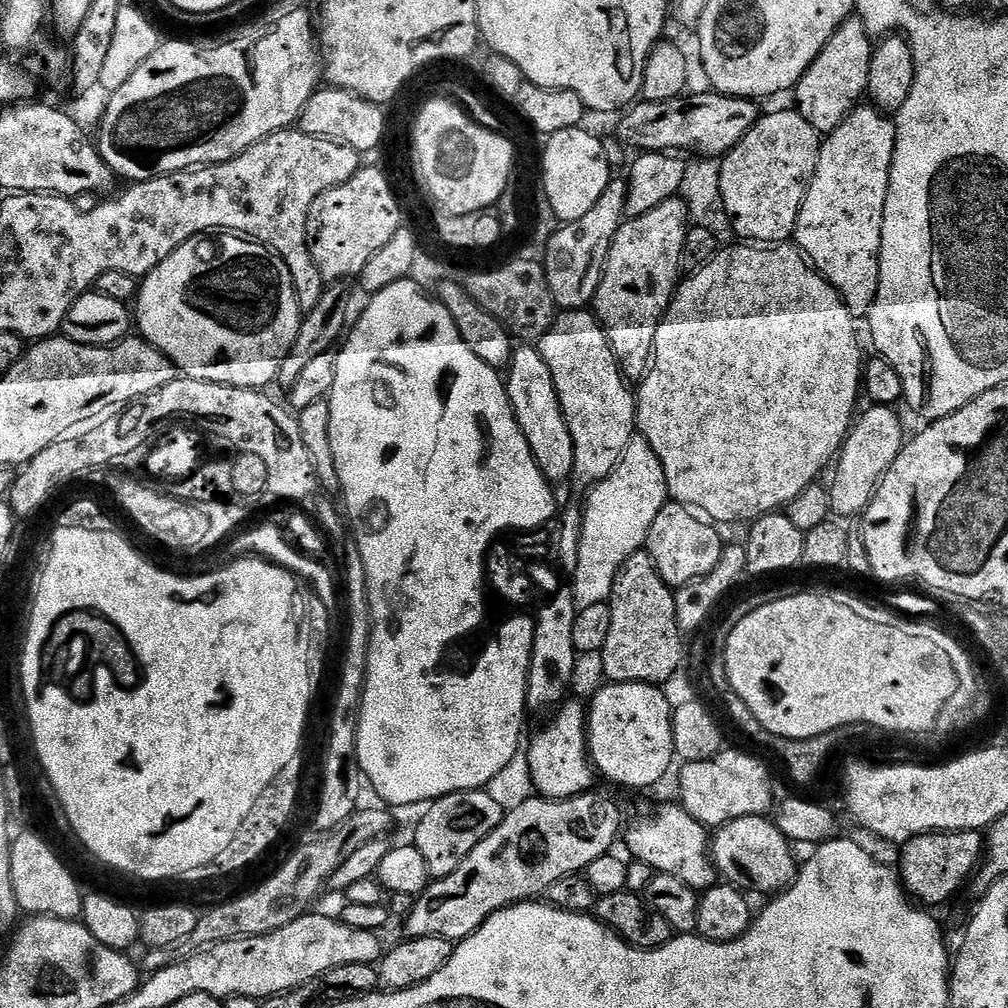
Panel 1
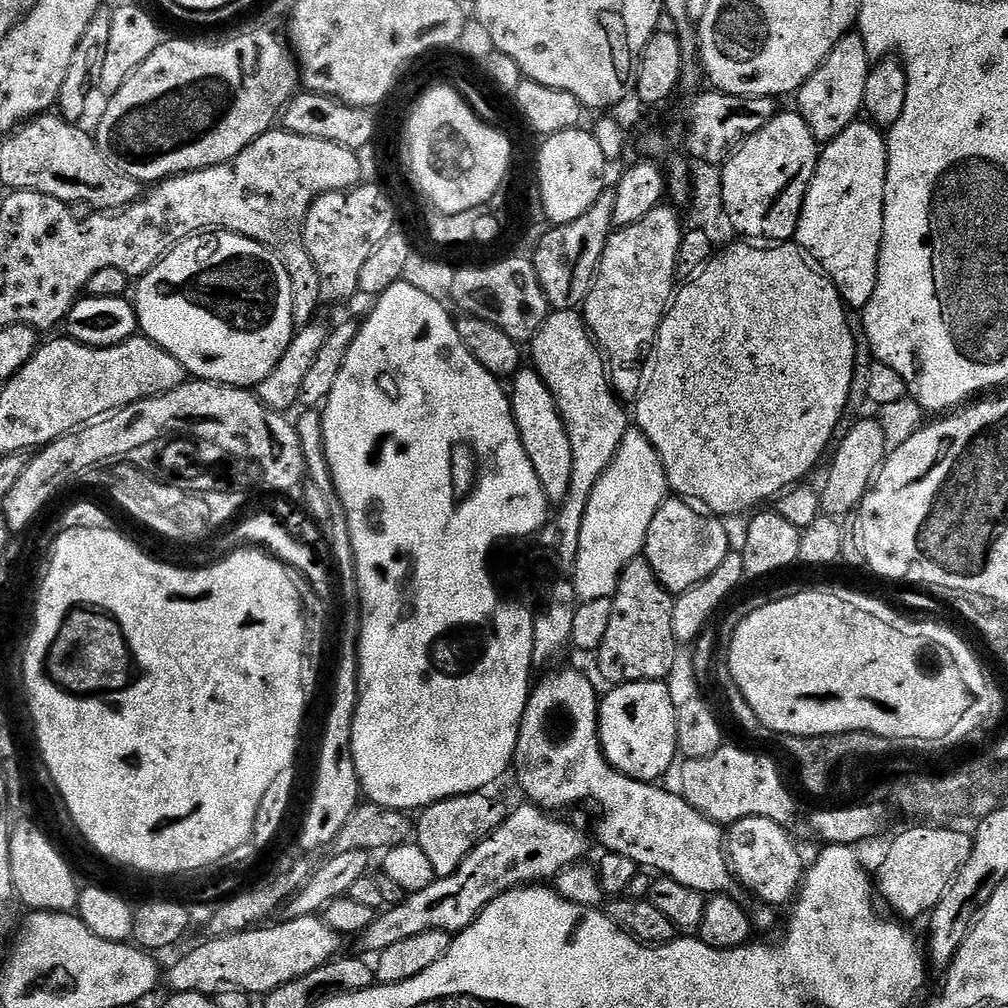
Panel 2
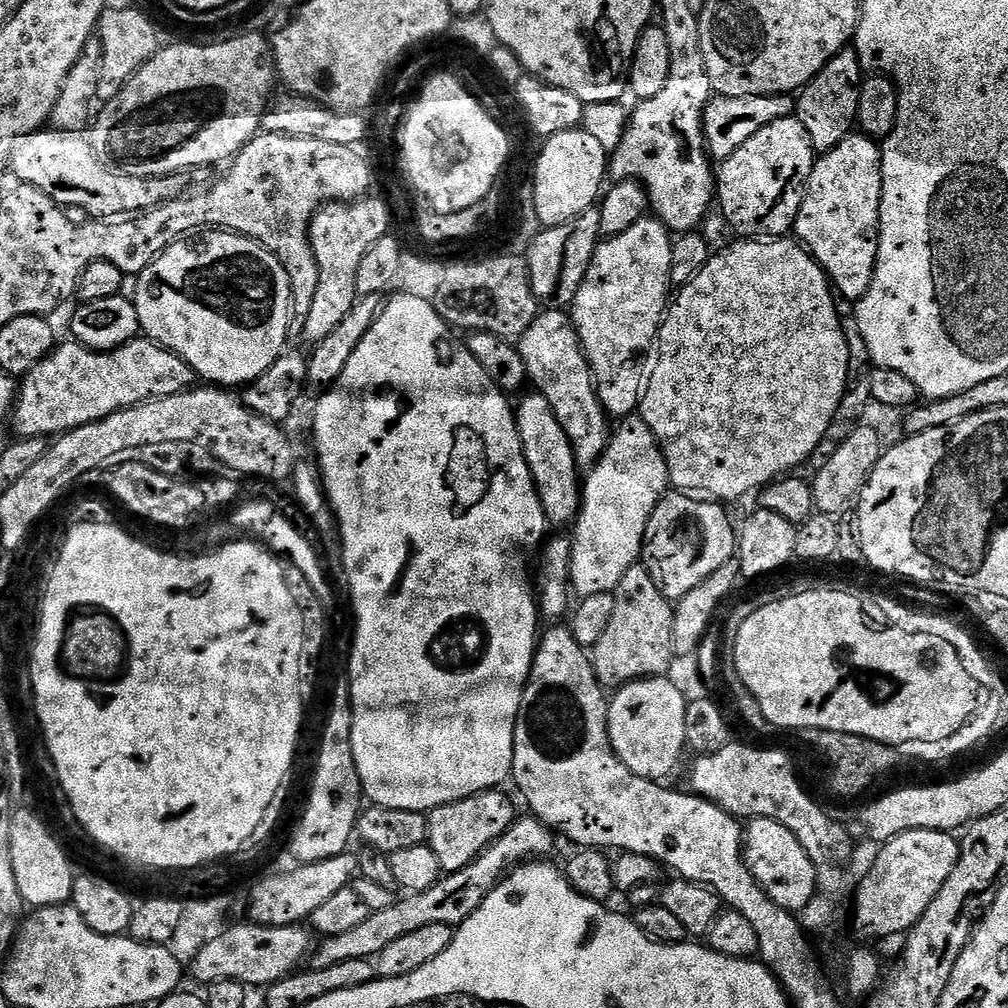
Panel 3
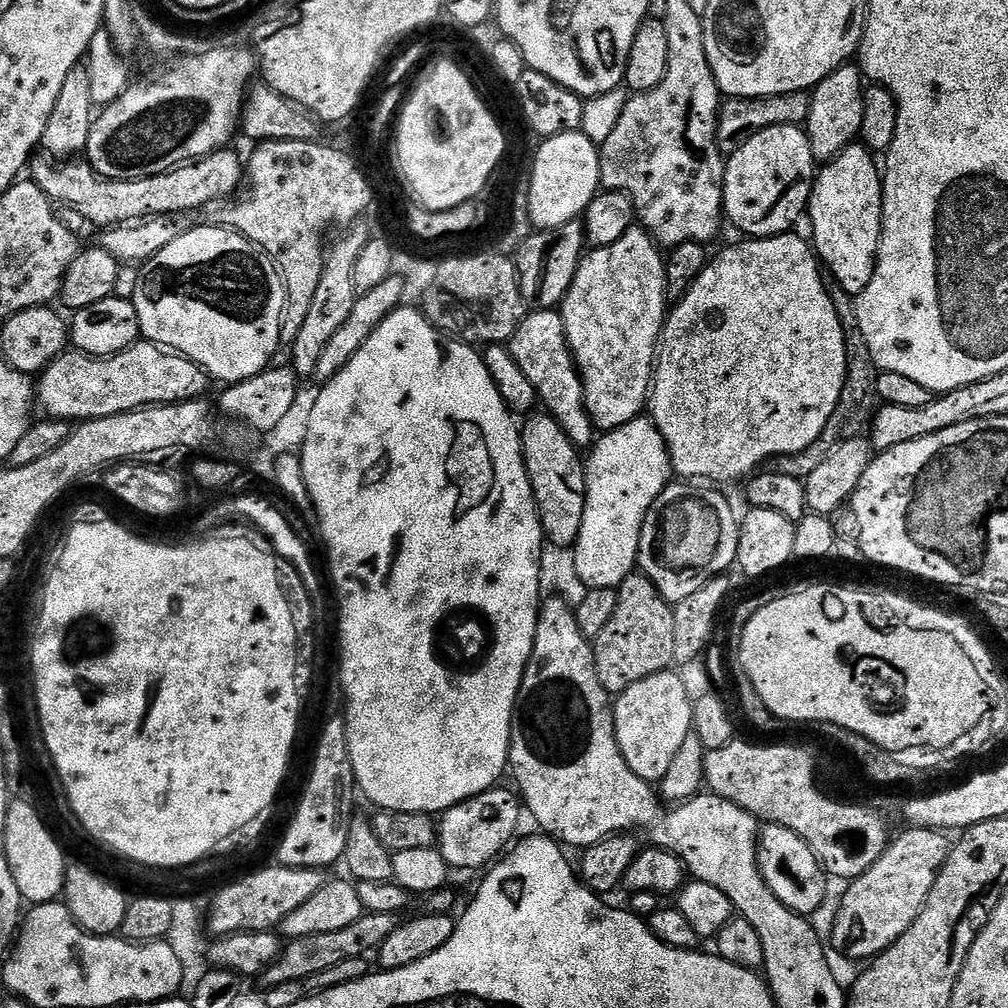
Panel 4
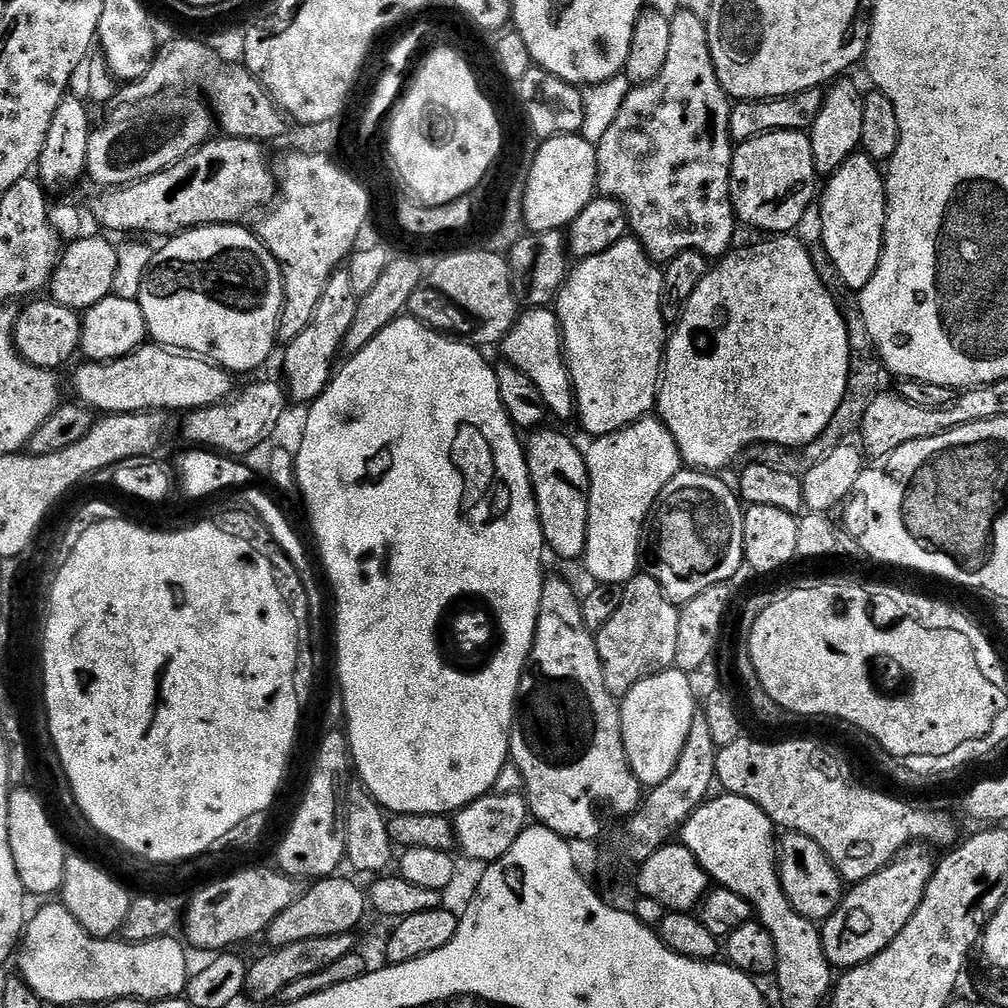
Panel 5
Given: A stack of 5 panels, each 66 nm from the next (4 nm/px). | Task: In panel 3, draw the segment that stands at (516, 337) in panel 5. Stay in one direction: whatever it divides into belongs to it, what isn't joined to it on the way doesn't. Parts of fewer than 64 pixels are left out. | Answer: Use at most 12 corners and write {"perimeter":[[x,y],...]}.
{"perimeter":[[540,311],[518,347],[531,387],[591,470],[610,420],[571,315]]}

